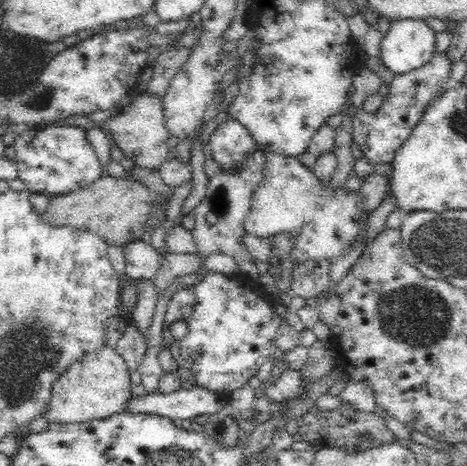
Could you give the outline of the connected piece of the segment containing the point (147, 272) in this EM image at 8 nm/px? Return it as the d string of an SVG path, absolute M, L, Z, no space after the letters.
M134 240L123 245L125 248L125 274L132 279L154 280L167 251L160 253L150 242Z

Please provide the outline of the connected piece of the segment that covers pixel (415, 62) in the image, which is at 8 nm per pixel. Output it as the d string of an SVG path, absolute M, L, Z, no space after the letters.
M424 20L391 21L380 43L379 58L395 75L416 70L424 66L436 50L435 34Z

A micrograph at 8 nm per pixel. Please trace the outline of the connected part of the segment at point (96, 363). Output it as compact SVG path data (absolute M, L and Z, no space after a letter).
M105 345L99 352L89 353L70 369L51 389L49 410L43 414L49 423L78 424L86 420L104 420L114 413L123 412L131 400L131 371L125 361L110 346Z

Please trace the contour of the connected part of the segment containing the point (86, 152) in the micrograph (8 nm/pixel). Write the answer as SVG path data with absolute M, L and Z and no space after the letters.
M45 126L20 132L11 144L16 151L18 178L31 193L52 196L68 194L90 186L101 177L103 167L88 139L86 130L78 126Z

